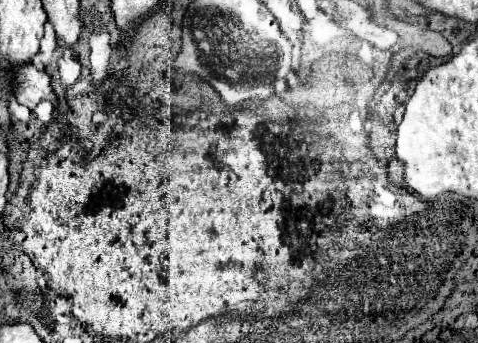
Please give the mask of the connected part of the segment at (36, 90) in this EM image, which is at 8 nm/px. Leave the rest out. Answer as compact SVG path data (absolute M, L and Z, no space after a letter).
M28 63L28 67L20 67L20 87L16 87L16 101L28 109L34 109L40 99L50 99L56 103L56 95L50 87L50 77Z

